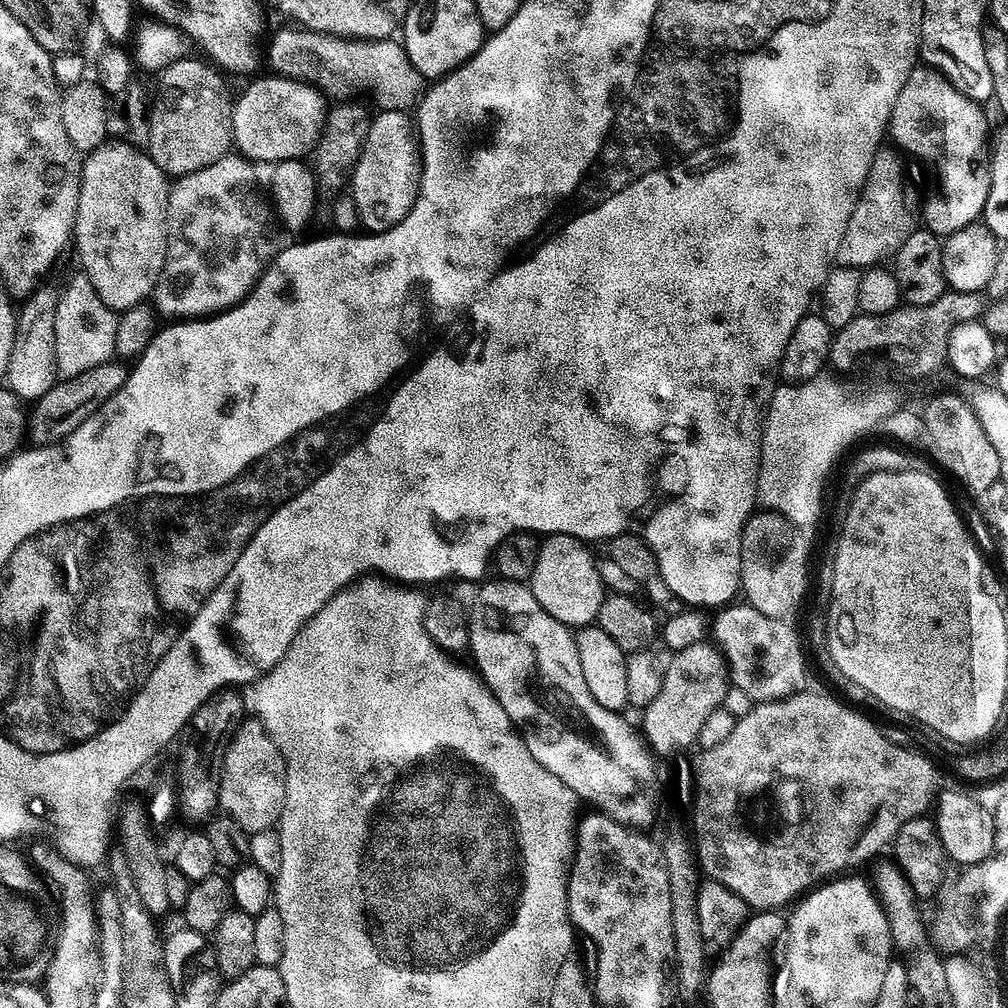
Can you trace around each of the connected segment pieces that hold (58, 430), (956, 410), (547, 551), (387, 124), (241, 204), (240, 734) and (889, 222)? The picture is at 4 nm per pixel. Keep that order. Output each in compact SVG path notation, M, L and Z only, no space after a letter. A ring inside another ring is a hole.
M120 362L99 364L90 370L82 370L77 376L66 376L57 379L53 388L35 400L31 405L30 415L26 420L26 436L36 446L59 444L68 439L90 414L98 411L110 397L126 382L129 369ZM124 367L124 368L123 368Z
M940 392L925 402L922 415L933 458L950 475L957 476L970 491L981 494L991 492L1000 480L998 450L994 450L990 438L986 438L986 430L982 430L982 422L978 420L978 414L972 409L971 403L952 392Z
M561 532L545 535L540 540L538 558L534 562L534 574L530 581L534 598L538 598L538 606L573 630L595 621L606 595L604 583L598 574L597 557L592 556L588 548L591 547L585 541Z
M380 110L377 113L372 116L372 125L368 127L362 154L350 177L350 193L357 206L357 218L363 227L368 227L365 229L369 233L385 232L398 226L398 222L410 214L410 206L414 206L414 198L420 189L420 141L413 117L407 111Z
M229 154L210 162L194 174L175 177L168 189L168 249L162 274L150 297L155 311L164 318L213 316L245 300L270 261L280 253L281 225L269 197L256 181L253 161Z
M245 718L232 729L218 761L216 799L219 811L234 818L246 833L279 825L286 802L284 755L258 718Z
M881 147L877 152L854 206L854 214L850 214L850 222L846 222L842 246L838 246L836 264L839 267L863 270L887 261L884 260L887 256L888 259L895 257L902 242L906 242L906 238L910 238L917 227L917 213L916 216L912 213L912 204L908 201L908 180L904 177L903 162L905 163L891 147Z

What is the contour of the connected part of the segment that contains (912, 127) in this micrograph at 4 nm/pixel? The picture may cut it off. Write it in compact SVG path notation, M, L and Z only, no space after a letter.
M917 66L910 70L910 78L906 78L902 85L890 114L887 135L893 140L891 143L905 157L913 156L928 171L928 193L924 196L922 224L927 231L941 238L954 234L954 230L962 230L962 226L977 223L984 215L986 194L990 192L990 127L980 108L983 107L977 101L966 98L966 94L957 90L941 72Z

